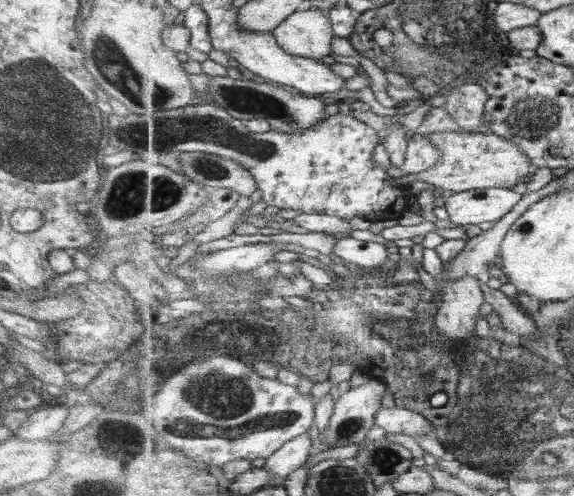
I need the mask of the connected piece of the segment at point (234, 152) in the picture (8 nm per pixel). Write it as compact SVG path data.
M202 101L197 105L157 111L155 114L126 113L123 117L109 114L107 121L108 145L115 145L131 156L155 156L170 160L178 153L203 151L237 161L247 171L251 171L265 204L279 210L298 210L301 214L321 213L341 217L347 221L358 217L369 222L384 222L389 219L398 220L405 211L409 211L413 200L406 186L395 185L394 178L387 175L387 169L373 161L373 151L381 144L381 139L377 137L377 131L373 127L355 119L354 116L339 113L325 116L325 119L303 133L284 133L275 130L253 133L245 120L233 117L224 107Z

